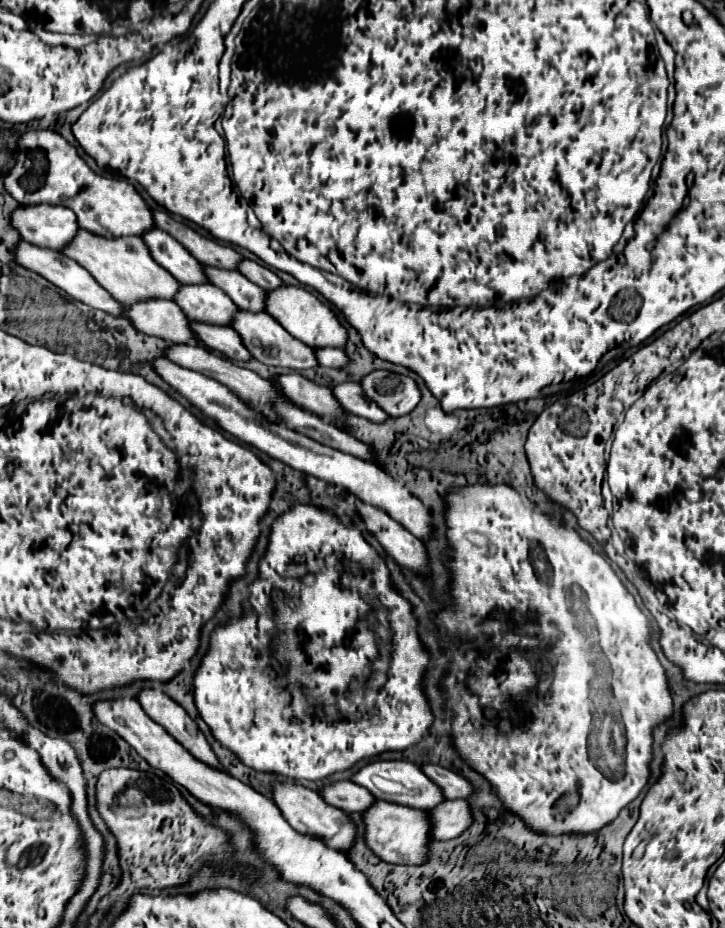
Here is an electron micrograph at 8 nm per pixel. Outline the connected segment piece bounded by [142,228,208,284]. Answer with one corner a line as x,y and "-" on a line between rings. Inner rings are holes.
156,228
156,232
148,232
142,240
152,248
152,256
156,256
158,264
164,264
176,280
182,284
208,284
208,276
204,272
204,264
200,264
178,240
174,240
168,232

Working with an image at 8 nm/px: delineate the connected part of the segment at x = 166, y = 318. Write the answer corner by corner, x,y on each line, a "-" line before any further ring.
150,300
148,304
128,306
126,318
144,334
172,344
198,344
184,310
170,300

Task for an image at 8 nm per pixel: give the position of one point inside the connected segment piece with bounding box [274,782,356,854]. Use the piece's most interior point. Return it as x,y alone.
305,810

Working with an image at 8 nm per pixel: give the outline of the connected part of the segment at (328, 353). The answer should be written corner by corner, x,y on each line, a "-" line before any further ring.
318,348
316,356
320,356
320,366
326,368
346,368
350,364
348,354
338,348

